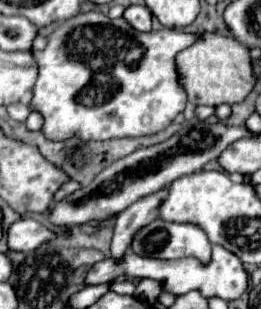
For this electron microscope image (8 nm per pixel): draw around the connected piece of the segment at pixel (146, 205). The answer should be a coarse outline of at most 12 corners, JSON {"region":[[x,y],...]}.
{"region":[[166,188],[134,202],[118,214],[112,260],[130,250],[132,236],[156,220]]}

